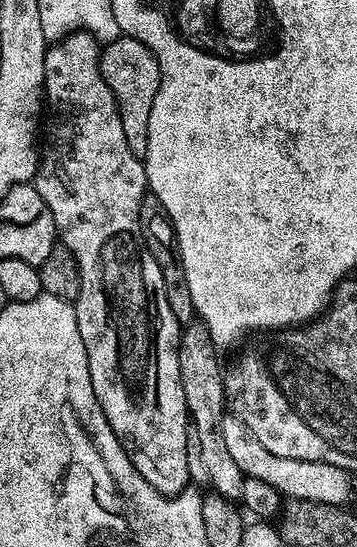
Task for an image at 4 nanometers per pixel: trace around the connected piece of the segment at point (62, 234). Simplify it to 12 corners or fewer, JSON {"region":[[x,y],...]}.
{"region":[[91,32],[44,58],[32,183],[74,252],[92,390],[132,466],[191,483],[180,325]]}

